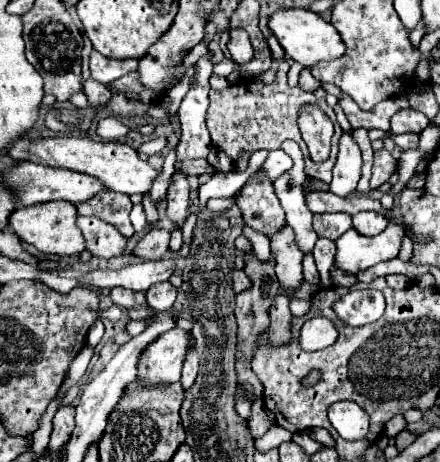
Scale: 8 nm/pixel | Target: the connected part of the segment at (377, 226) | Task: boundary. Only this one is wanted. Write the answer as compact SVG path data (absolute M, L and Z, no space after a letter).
M374 211L356 213L352 219L354 219L354 229L360 235L368 235L368 237L374 237L374 235L382 233L388 225L388 219L382 217L380 213L374 213Z

